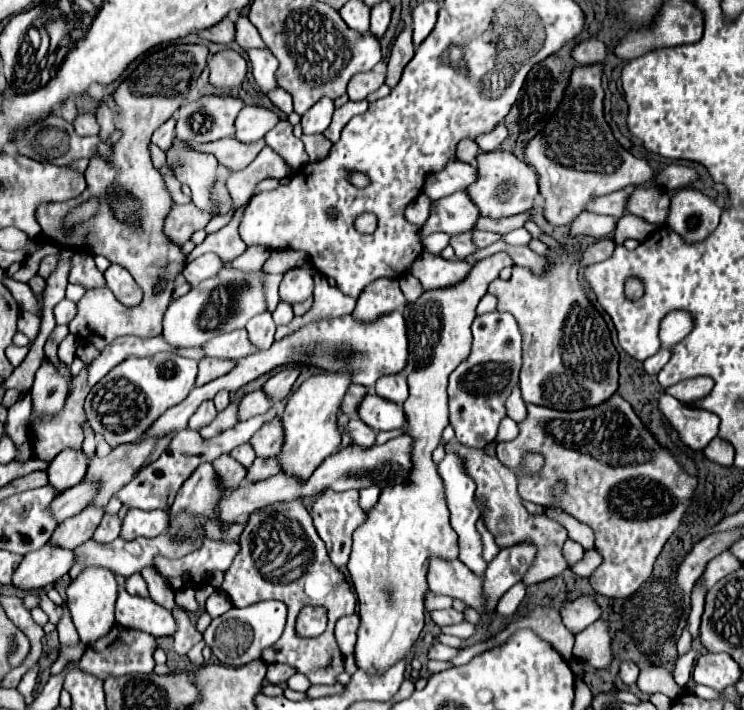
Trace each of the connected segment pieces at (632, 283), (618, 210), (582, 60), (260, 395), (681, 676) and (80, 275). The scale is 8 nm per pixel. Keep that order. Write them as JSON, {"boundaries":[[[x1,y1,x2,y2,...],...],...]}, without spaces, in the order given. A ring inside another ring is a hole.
{"boundaries":[[[628,278,626,284,624,284,624,290,626,290,626,298,636,300,644,294,644,284,638,278]],[[618,190,618,192,612,192,608,196,592,200,586,210,596,212,596,214,608,214,614,218,622,218,622,216,626,216,628,196,630,196,630,190]],[[586,40,572,50,572,58,578,60,578,64,604,64,608,58,608,48,600,40]],[[256,390,256,392,250,392,242,398,240,402,240,412,238,412,238,418,240,420,248,420,256,414,266,414,276,402,272,398,268,398,268,394,264,394,264,390]],[[690,646,690,650,678,658,676,662,676,670,672,672,674,674,674,680,678,686,686,686,686,682,690,680,690,674,692,674,692,666,694,666,694,660,698,658,698,652,694,646]],[[76,252,70,258,70,274,68,274,68,282,72,284,82,284,86,288,100,288,106,286,104,274,96,268,94,258,86,252]]]}

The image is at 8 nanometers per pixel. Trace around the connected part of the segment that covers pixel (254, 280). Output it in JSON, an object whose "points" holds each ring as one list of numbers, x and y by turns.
{"points":[[226,266,216,278,204,280,200,286,194,286,186,296,172,300,162,320,162,336,170,346,176,348,194,348,212,340,220,332,230,332,236,328,244,328,246,322,266,310,264,294,262,294,262,278,264,272,244,274]]}

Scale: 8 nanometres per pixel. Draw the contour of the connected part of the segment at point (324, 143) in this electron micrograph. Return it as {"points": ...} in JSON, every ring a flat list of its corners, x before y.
{"points":[[304,136,302,138,304,146,306,146,306,152,310,156,310,160,320,160,320,158,326,158,328,156,328,150,332,146,332,142,326,138,326,136]]}

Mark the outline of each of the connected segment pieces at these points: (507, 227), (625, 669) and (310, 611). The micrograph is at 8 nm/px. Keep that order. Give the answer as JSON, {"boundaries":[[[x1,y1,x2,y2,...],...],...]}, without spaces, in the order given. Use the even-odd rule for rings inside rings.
{"boundaries":[[[522,212,516,216,508,216,508,218,480,218,476,228,488,230,488,232,498,232,504,236,514,228,522,228,530,220,530,216,532,216,532,212]],[[620,660,620,678,624,684,634,684,636,678,638,678,638,672,640,668,632,662,632,660]],[[304,606,296,620,296,632,300,636,318,636,326,630,326,608]]]}

